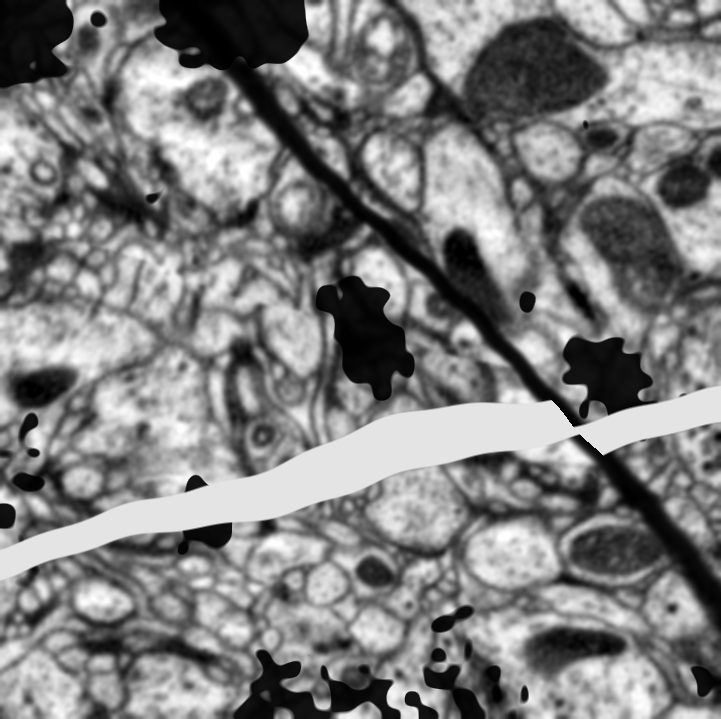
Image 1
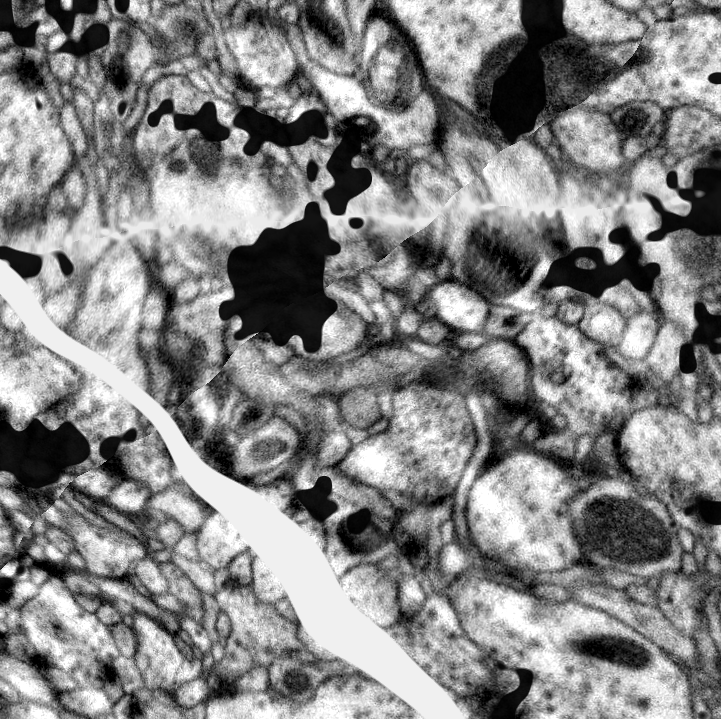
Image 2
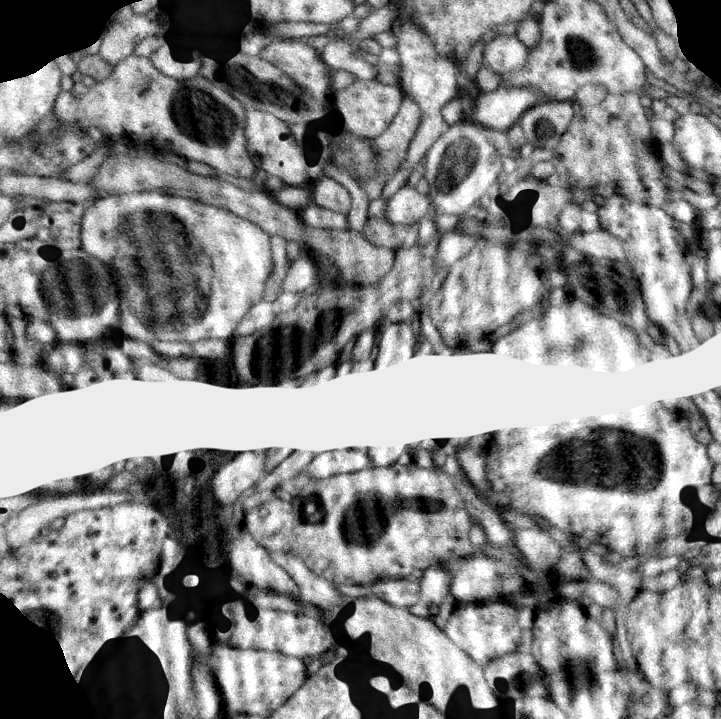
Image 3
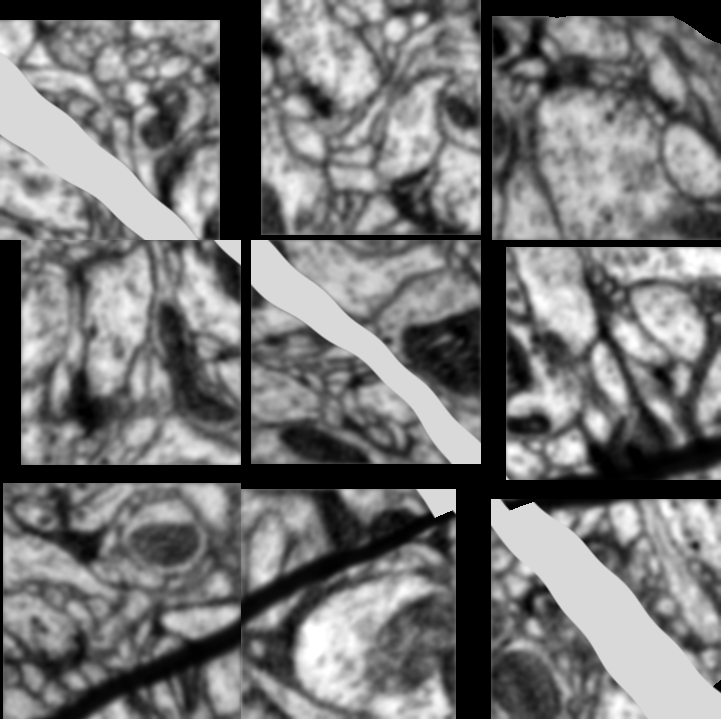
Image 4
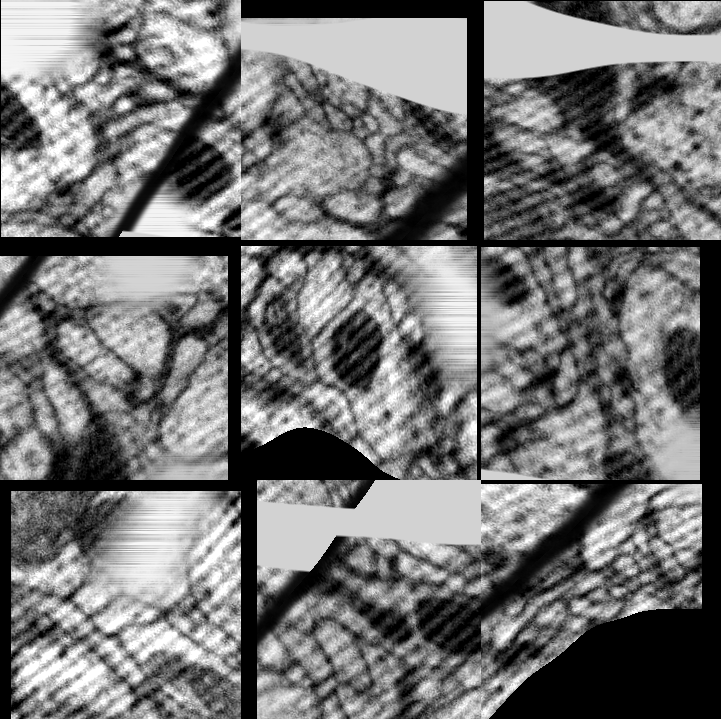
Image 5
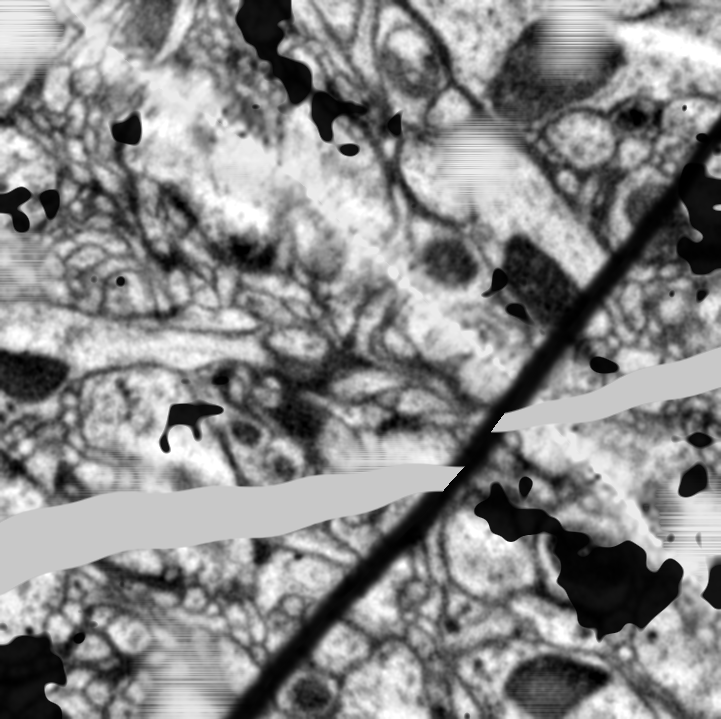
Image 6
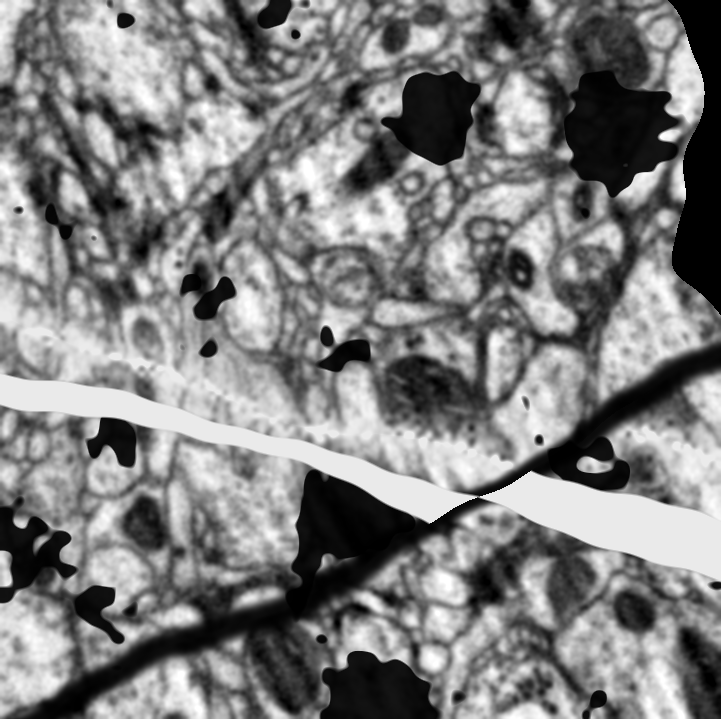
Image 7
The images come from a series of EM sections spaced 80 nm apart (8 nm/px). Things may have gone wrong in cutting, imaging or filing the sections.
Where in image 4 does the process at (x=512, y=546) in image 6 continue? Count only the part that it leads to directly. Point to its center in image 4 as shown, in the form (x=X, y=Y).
(x=382, y=646)

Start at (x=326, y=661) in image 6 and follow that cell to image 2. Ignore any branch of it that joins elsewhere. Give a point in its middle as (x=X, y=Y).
(x=366, y=596)

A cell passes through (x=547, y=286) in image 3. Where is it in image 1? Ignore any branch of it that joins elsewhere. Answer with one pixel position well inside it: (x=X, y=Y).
(x=297, y=337)

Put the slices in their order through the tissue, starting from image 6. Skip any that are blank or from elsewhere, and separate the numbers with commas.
6, 1, 2, 7, 4, 5, 3

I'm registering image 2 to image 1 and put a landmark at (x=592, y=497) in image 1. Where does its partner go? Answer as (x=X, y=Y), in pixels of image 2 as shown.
(x=590, y=454)

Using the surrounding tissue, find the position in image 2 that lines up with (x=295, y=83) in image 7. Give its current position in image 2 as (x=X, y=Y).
(x=88, y=200)

